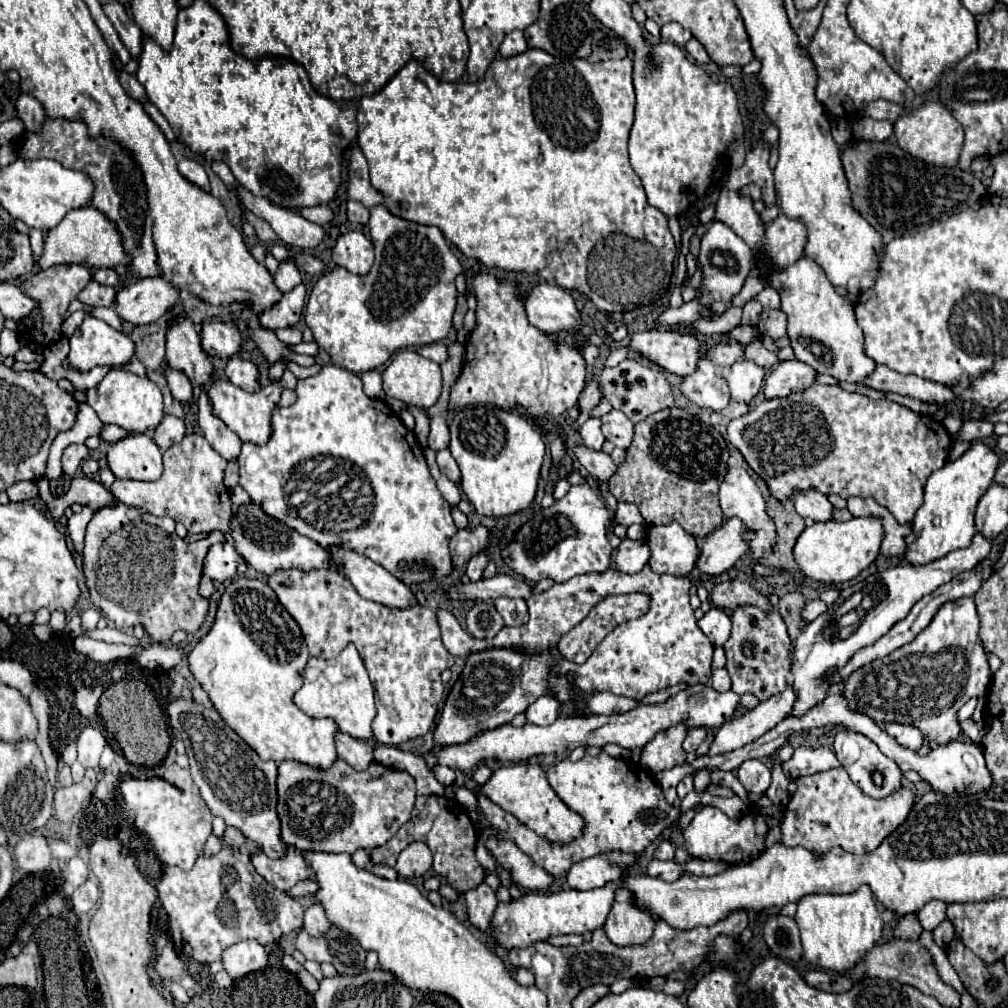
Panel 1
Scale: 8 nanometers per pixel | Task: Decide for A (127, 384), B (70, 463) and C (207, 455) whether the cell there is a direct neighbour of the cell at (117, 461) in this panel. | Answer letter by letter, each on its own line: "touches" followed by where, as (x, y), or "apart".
A: touches (141, 432)
B: apart
C: touches (146, 480)

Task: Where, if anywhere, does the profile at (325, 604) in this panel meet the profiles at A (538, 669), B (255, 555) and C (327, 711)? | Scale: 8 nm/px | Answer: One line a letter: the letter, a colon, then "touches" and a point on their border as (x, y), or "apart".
A: touches (443, 702)
B: touches (301, 570)
C: touches (368, 676)

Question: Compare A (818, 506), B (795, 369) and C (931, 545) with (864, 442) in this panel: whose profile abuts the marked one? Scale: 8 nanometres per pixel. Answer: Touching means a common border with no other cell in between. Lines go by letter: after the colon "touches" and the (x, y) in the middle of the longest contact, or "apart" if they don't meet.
A: touches (809, 490)
B: touches (792, 391)
C: touches (923, 489)

